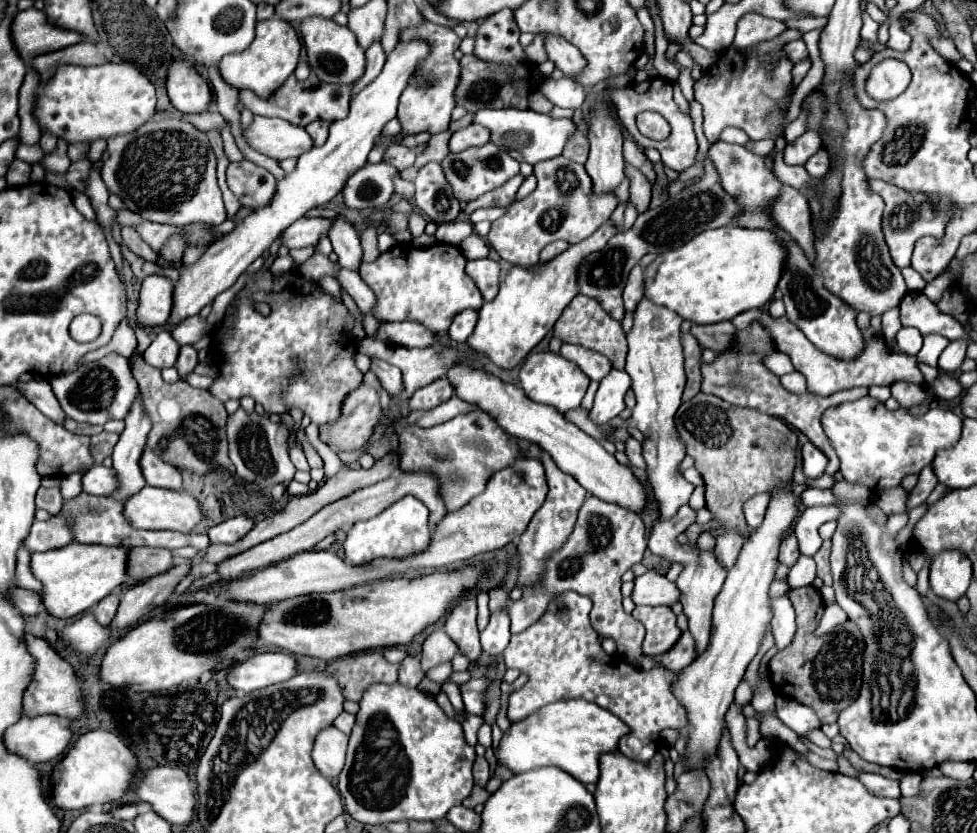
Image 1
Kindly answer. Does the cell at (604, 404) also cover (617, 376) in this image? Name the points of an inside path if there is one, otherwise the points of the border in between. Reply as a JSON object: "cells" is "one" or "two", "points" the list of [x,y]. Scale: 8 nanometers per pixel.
{"cells":"one","points":[[611,402]]}

